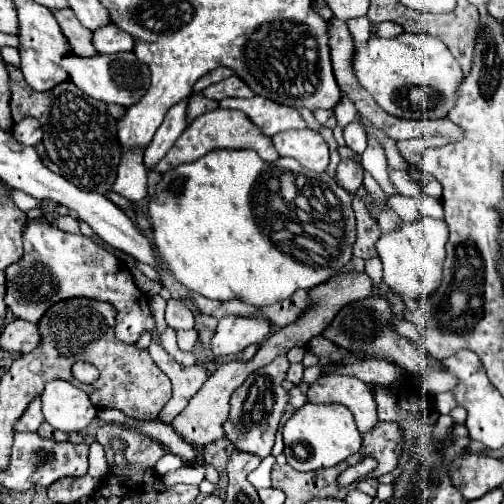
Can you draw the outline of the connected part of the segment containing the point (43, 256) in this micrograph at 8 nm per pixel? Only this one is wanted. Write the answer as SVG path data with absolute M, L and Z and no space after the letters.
M36 219L30 221L26 231L24 231L24 255L18 263L12 263L6 271L6 305L14 313L16 319L24 319L30 323L38 323L42 315L54 305L64 299L74 299L74 297L86 297L86 299L96 299L96 301L106 301L114 305L116 309L116 339L122 343L136 343L142 333L154 333L156 323L154 315L150 311L148 299L142 299L142 291L134 285L130 269L116 259L112 253L96 245L92 239L84 235L72 235L54 227L48 227L44 221Z

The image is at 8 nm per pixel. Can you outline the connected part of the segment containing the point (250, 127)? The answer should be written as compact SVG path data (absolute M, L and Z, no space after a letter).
M216 109L210 113L204 113L194 119L192 125L184 129L184 133L178 137L174 147L166 153L166 157L156 165L156 171L166 173L182 163L192 163L200 159L202 155L214 151L214 149L254 149L264 161L276 161L278 153L272 145L272 139L266 137L260 127L256 127L242 111L232 111L232 109Z

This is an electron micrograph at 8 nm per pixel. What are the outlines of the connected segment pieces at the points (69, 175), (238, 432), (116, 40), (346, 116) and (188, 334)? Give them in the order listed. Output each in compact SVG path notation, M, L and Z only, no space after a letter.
M8 65L10 73L10 109L14 123L22 121L24 117L34 117L42 123L44 131L44 147L52 163L56 163L62 171L62 177L74 183L82 191L106 193L112 189L118 165L122 157L120 141L118 141L118 127L114 117L108 113L106 103L96 99L88 99L72 81L60 83L50 91L38 93L28 87L22 77L22 71Z
M286 355L276 357L272 363L268 363L266 367L250 373L246 377L246 381L232 393L230 397L230 415L224 421L224 433L226 439L230 439L230 443L234 445L234 449L250 453L250 455L258 455L258 457L268 457L274 445L274 435L278 431L280 419L286 411L288 405L288 391L282 387L282 381L286 379L286 371L288 371L288 359Z
M114 23L102 27L102 31L94 31L92 43L98 49L98 53L120 53L134 49L134 37L118 29Z
M344 93L342 95L342 99L340 99L340 103L336 103L336 109L334 109L334 113L336 113L336 117L338 117L338 125L348 125L348 123L352 123L354 119L356 119L356 107L352 105L352 101L348 99L348 95Z
M188 329L188 331L178 331L178 347L182 351L192 351L192 347L198 341L198 331L196 329Z

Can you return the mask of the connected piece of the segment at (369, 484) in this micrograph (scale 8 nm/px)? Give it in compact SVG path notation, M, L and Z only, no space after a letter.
M366 477L366 479L360 479L356 489L360 489L362 493L370 495L370 497L376 497L376 487L378 487L378 481L374 477Z

